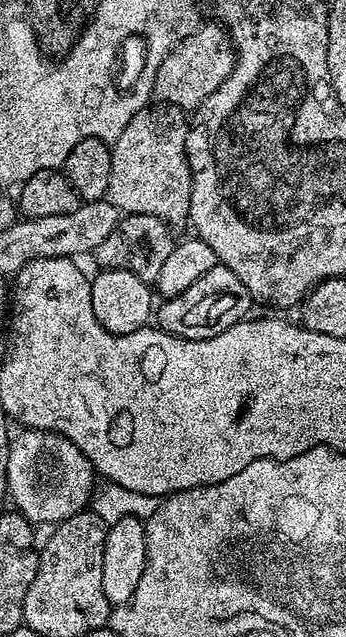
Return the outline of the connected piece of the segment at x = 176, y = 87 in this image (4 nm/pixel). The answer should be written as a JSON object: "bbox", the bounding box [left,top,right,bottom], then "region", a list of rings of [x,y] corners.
{"bbox":[152,27,236,110],"region":[[[212,27],[216,28],[208,28],[204,33],[201,31],[199,34],[186,37],[181,44],[174,46],[174,50],[170,50],[170,54],[166,54],[162,66],[158,66],[158,74],[152,87],[157,101],[165,100],[168,104],[177,104],[180,108],[195,110],[207,96],[218,90],[222,82],[226,82],[226,78],[230,78],[236,65],[232,37],[223,27]]]}

